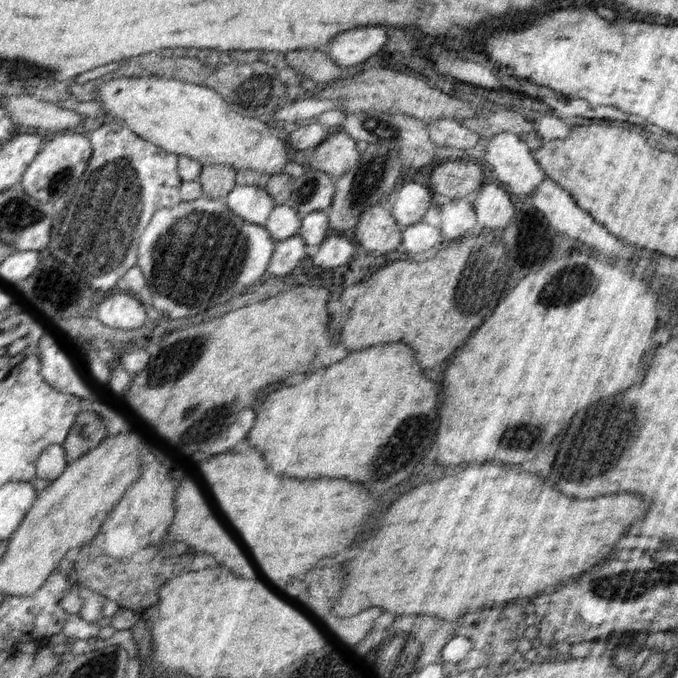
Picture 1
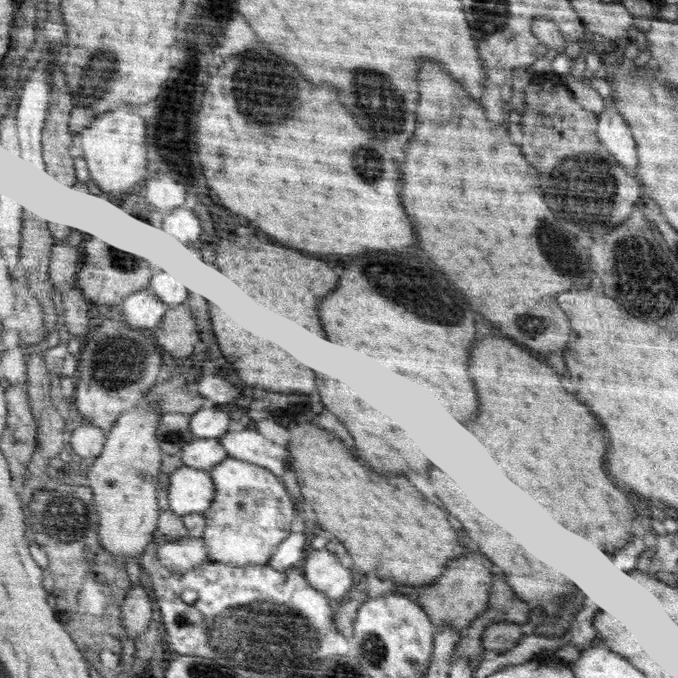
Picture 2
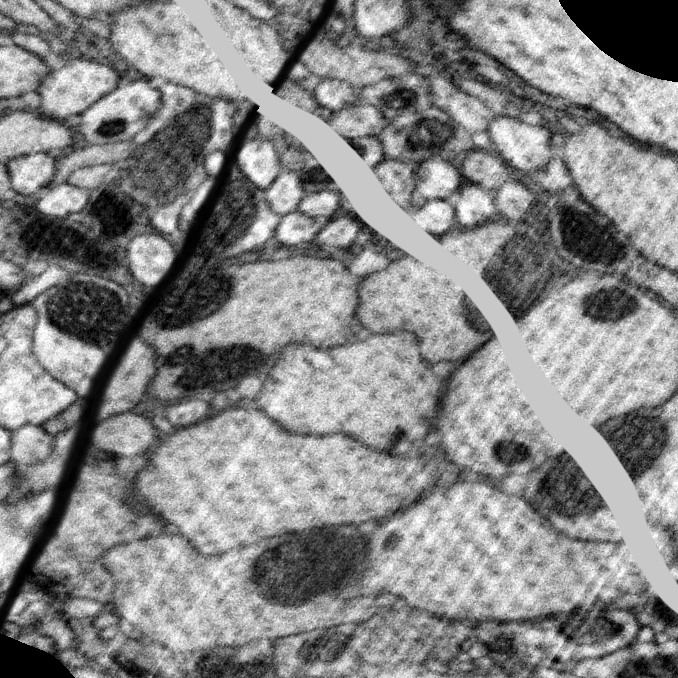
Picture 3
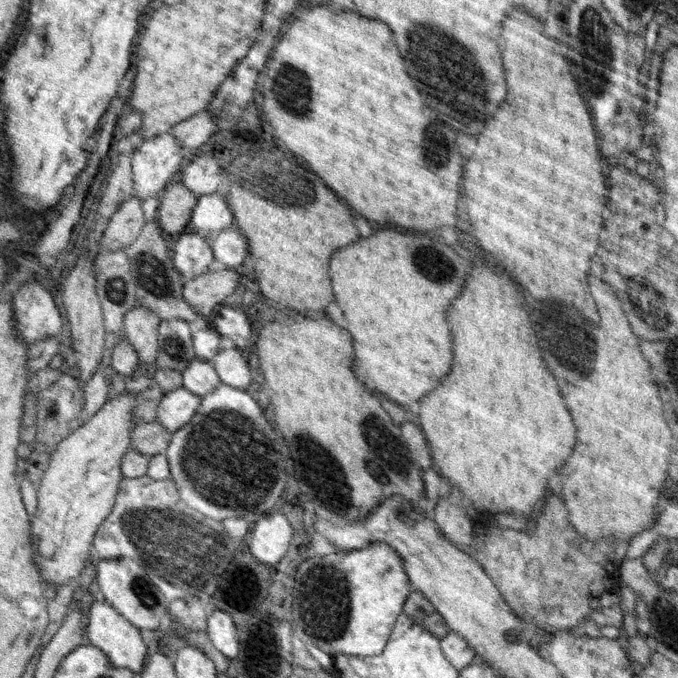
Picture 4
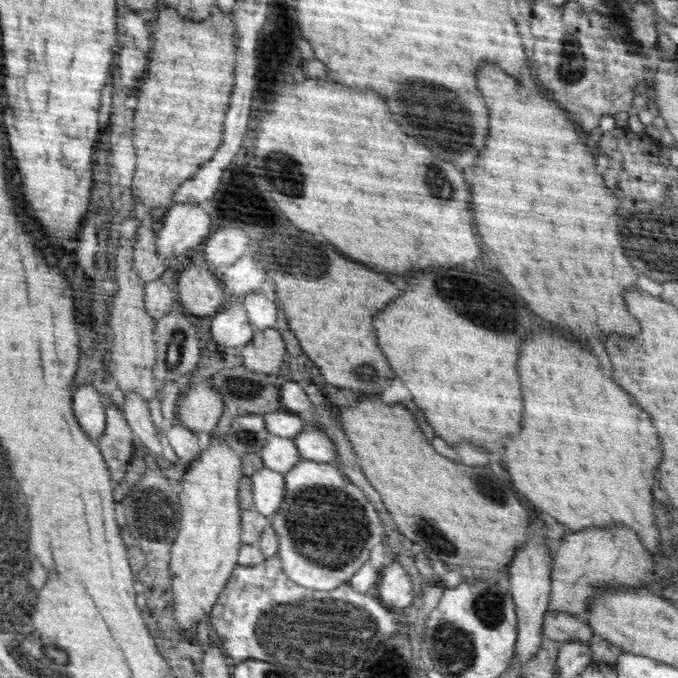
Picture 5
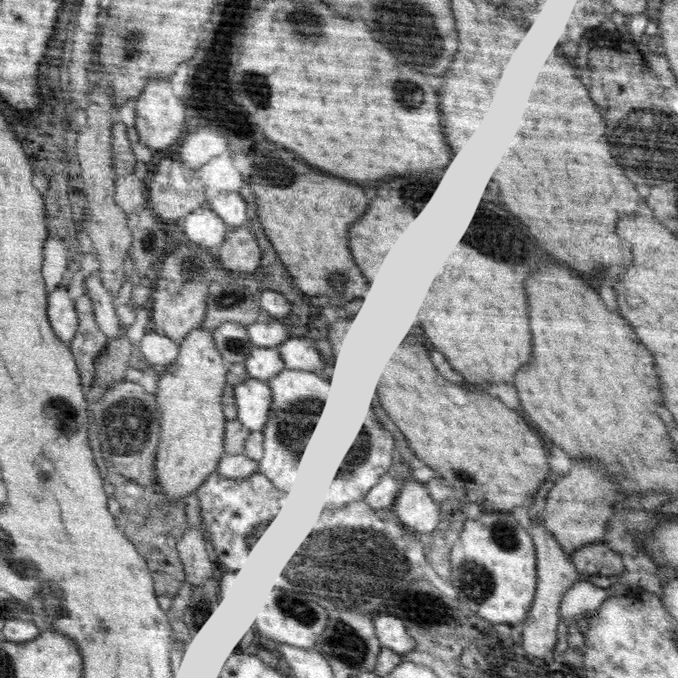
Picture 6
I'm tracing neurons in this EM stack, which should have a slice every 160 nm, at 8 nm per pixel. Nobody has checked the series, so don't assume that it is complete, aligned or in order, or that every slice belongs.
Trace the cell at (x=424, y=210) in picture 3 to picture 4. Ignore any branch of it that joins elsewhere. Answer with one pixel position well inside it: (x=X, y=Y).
(x=230, y=248)

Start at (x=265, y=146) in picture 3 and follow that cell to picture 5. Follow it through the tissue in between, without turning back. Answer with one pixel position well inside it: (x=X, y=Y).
(x=268, y=487)

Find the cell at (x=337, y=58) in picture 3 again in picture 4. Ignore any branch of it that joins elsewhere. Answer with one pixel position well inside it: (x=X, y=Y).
(x=84, y=312)

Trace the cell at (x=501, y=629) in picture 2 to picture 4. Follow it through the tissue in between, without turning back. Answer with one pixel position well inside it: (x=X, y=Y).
(x=419, y=609)

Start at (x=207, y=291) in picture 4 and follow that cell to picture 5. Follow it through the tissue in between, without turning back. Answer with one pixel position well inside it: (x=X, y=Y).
(x=267, y=349)

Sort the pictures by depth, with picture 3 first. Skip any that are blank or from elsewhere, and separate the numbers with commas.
3, 4, 1, 5, 6, 2

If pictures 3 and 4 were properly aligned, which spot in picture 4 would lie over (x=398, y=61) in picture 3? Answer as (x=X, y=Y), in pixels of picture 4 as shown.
(x=72, y=309)

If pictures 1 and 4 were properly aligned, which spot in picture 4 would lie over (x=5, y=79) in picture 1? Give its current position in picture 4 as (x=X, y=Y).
(x=42, y=639)

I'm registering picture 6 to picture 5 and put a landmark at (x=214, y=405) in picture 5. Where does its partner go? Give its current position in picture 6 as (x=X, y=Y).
(x=185, y=318)

